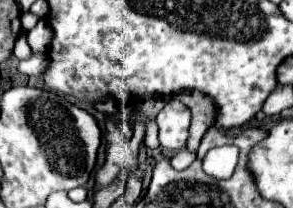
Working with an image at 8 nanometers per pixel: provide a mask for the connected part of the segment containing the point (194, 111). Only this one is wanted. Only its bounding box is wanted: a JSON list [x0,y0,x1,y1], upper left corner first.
[173,91,217,151]

